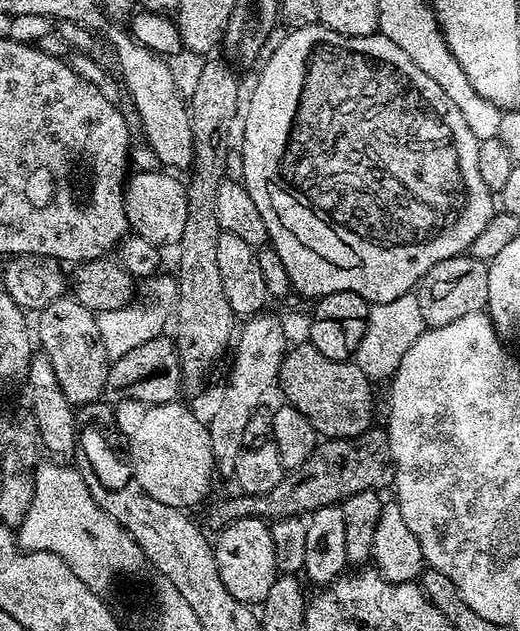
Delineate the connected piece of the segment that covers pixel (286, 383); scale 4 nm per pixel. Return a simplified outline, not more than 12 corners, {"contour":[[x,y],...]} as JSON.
{"contour":[[308,343],[286,352],[284,400],[322,438],[374,424],[371,379]]}

